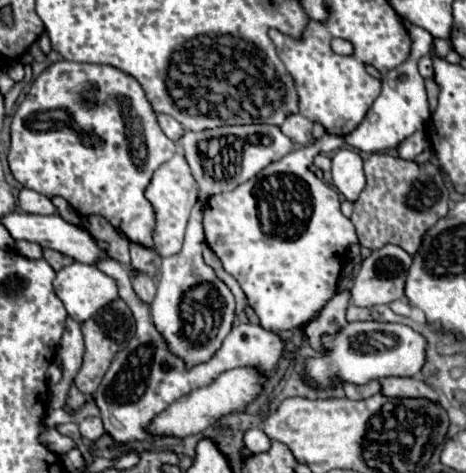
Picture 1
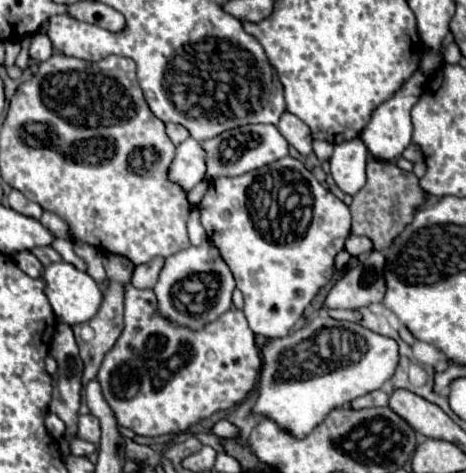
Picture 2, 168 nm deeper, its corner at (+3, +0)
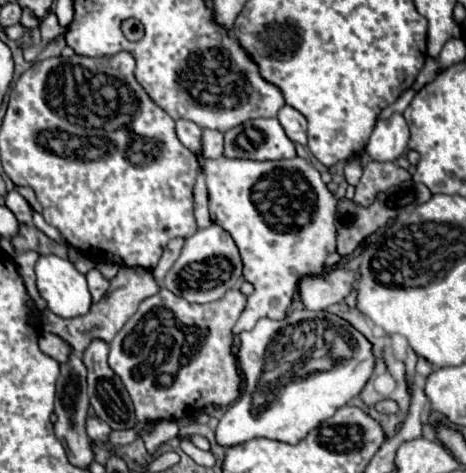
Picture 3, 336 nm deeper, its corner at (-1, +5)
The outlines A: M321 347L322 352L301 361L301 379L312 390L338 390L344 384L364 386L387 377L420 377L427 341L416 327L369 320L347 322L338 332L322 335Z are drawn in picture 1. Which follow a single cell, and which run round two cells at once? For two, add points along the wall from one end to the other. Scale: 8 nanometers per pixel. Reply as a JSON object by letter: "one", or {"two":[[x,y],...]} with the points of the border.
{"A":"one"}

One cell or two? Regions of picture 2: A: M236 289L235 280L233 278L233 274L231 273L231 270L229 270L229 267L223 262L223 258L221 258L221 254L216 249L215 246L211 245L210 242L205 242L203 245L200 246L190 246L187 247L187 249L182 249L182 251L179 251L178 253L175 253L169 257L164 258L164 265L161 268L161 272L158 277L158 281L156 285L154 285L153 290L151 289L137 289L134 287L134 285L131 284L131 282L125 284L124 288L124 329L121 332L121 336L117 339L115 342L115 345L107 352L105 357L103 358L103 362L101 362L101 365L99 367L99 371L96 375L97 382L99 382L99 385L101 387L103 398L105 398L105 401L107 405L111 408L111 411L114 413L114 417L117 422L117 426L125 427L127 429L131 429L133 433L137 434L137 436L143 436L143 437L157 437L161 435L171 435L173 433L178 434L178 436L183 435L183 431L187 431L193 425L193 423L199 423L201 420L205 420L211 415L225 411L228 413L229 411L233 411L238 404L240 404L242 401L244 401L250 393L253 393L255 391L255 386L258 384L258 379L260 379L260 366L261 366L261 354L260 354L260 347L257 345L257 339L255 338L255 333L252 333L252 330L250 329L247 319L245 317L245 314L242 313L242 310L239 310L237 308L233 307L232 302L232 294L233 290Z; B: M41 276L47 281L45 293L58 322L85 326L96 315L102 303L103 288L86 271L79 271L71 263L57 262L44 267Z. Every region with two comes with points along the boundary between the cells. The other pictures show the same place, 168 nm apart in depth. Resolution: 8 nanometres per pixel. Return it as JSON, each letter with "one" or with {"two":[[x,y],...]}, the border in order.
{"A":{"two":[[153,290],[158,311],[176,325],[190,329],[201,329],[223,312],[232,308]]},"B":"one"}

